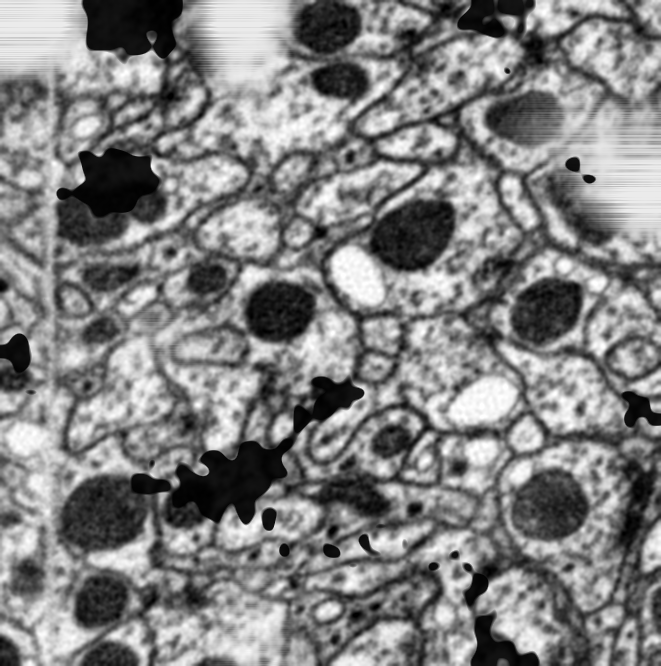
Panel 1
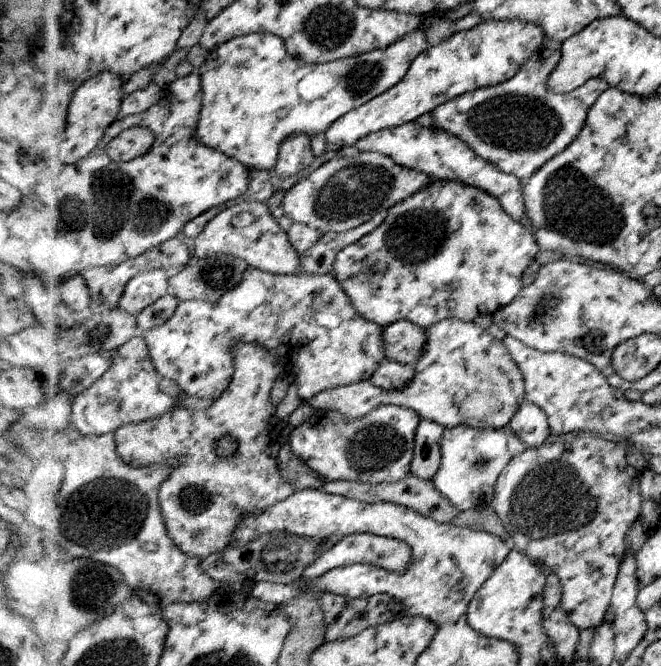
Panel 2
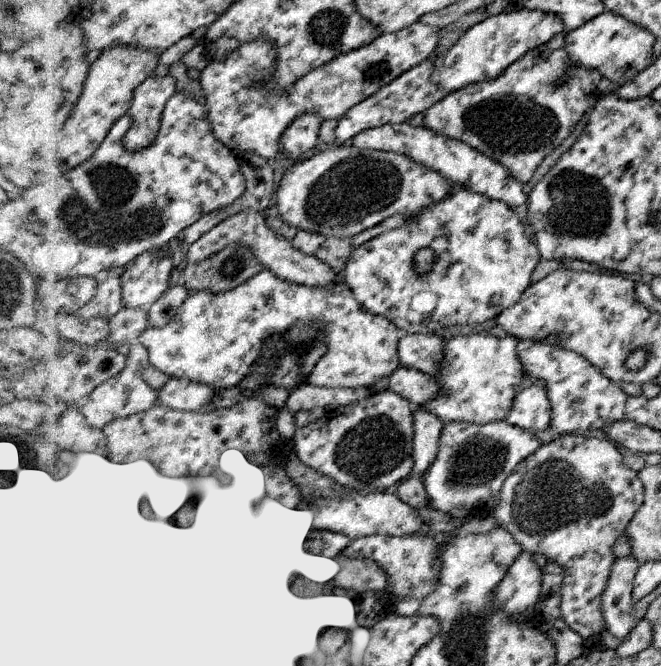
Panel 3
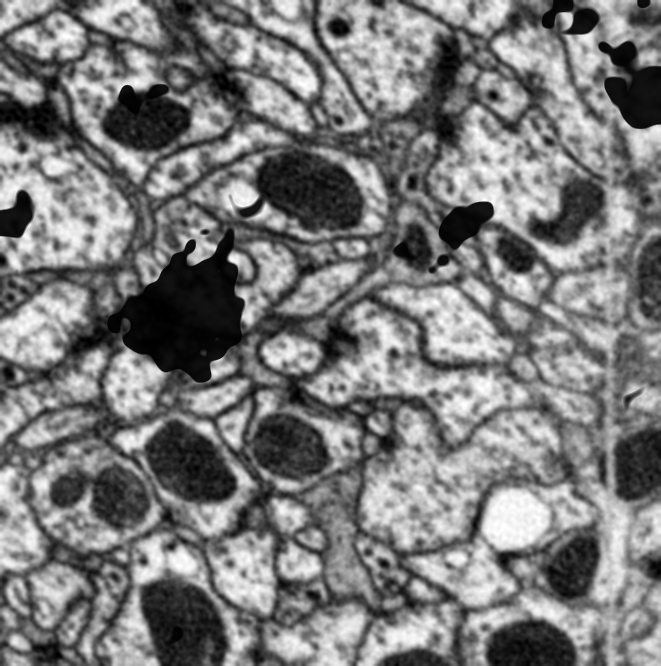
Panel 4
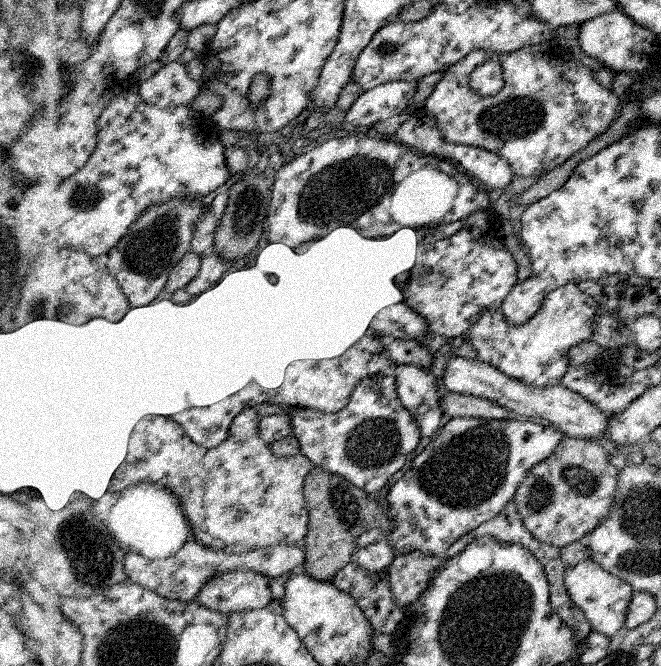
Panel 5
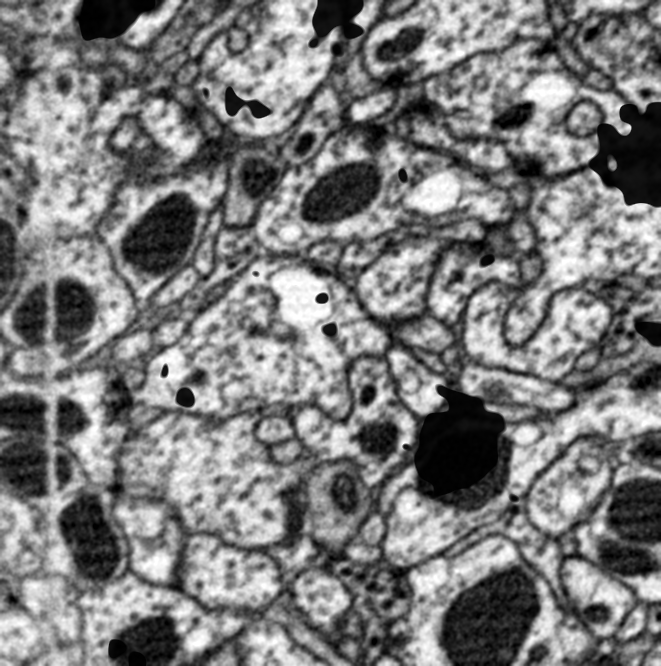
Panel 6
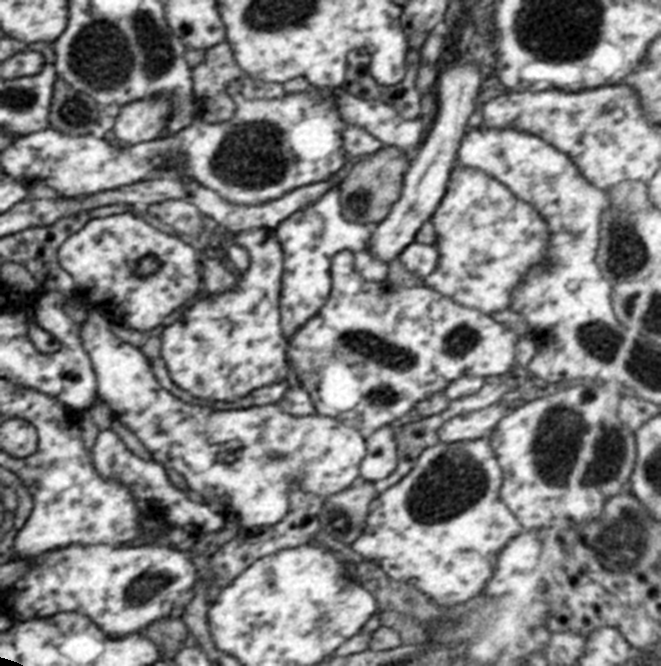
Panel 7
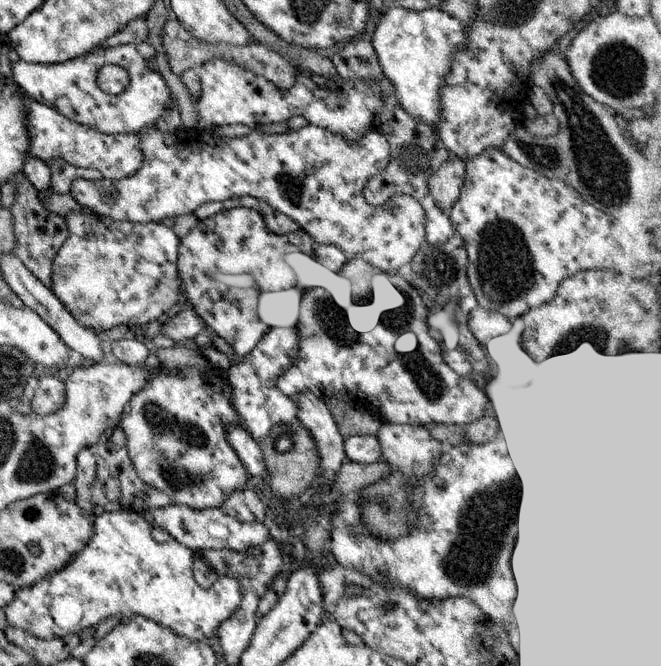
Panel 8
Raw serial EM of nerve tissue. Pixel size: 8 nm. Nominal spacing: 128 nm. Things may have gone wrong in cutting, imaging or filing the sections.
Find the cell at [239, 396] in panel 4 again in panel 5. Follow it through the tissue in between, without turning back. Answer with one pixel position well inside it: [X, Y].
[456, 406]

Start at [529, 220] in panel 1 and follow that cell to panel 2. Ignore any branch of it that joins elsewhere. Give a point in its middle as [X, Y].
[424, 148]

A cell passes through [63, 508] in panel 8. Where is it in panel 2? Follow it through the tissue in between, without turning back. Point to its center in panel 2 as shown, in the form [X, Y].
[630, 627]

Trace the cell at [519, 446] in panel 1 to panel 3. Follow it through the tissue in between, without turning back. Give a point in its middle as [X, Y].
[532, 412]

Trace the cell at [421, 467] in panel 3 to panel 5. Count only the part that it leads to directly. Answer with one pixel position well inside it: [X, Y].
[418, 389]

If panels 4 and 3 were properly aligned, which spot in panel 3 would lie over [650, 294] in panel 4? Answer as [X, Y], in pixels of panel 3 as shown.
[10, 294]

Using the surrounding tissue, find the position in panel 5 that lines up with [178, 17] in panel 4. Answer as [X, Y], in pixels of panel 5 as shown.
[482, 17]

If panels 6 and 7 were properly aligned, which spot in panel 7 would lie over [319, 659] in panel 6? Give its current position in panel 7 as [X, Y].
[458, 33]

